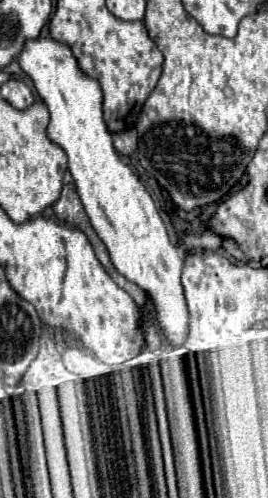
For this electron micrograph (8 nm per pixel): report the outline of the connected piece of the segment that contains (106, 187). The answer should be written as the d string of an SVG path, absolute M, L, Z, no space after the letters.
M52 37L26 41L18 63L50 111L48 137L66 151L80 201L94 231L104 241L116 271L146 291L156 307L158 327L174 347L180 347L188 329L188 311L180 285L184 253L170 243L150 193L112 147L112 135L102 117L104 97L100 83L80 69L78 59L66 43Z

